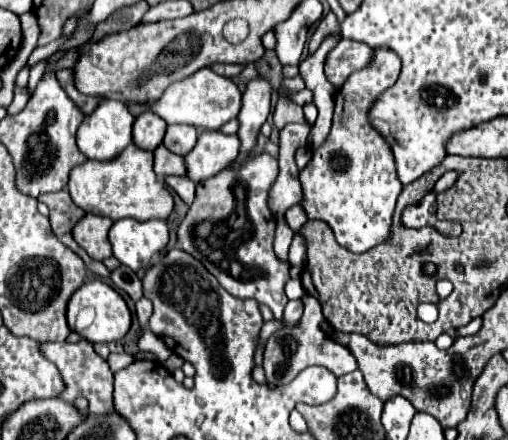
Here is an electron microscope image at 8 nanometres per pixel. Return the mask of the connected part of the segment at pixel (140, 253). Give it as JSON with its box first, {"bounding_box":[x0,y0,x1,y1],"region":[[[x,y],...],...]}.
{"bounding_box":[109,219,169,271],"region":[[[119,219],[109,231],[113,255],[133,271],[149,269],[153,255],[161,253],[169,241],[169,229],[165,221],[137,221]]]}

